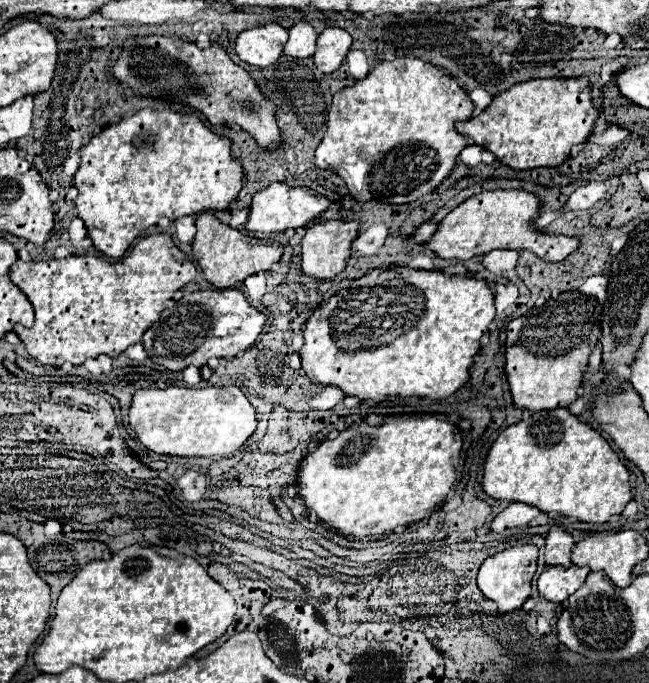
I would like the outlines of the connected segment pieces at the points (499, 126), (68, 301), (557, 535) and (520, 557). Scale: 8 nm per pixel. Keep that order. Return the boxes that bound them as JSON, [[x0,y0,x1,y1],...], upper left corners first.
[[456,77,598,171],[10,233,194,367],[546,527,574,569],[478,545,538,613]]

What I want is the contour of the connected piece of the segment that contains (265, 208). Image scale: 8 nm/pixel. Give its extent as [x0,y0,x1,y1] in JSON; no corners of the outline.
[246,183,330,233]

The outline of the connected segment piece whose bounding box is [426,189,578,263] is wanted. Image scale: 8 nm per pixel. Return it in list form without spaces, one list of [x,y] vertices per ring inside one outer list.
[[[514,189],[482,191],[466,199],[454,211],[450,211],[438,225],[436,233],[426,241],[426,247],[434,251],[440,259],[458,259],[458,261],[468,261],[472,257],[486,255],[494,249],[514,249],[514,251],[528,249],[548,263],[566,259],[578,247],[578,239],[564,235],[544,235],[536,231],[532,227],[532,221],[538,217],[538,209],[540,201],[526,191],[514,191]]]

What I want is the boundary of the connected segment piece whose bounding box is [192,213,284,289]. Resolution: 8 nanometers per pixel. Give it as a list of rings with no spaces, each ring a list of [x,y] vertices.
[[[200,213],[196,217],[196,227],[198,233],[192,241],[192,251],[196,261],[200,263],[204,277],[214,285],[214,287],[236,287],[242,283],[246,277],[260,273],[260,271],[270,271],[274,263],[280,261],[284,247],[278,241],[264,241],[256,237],[248,237],[246,233],[240,233],[224,223],[220,223],[212,213]]]

